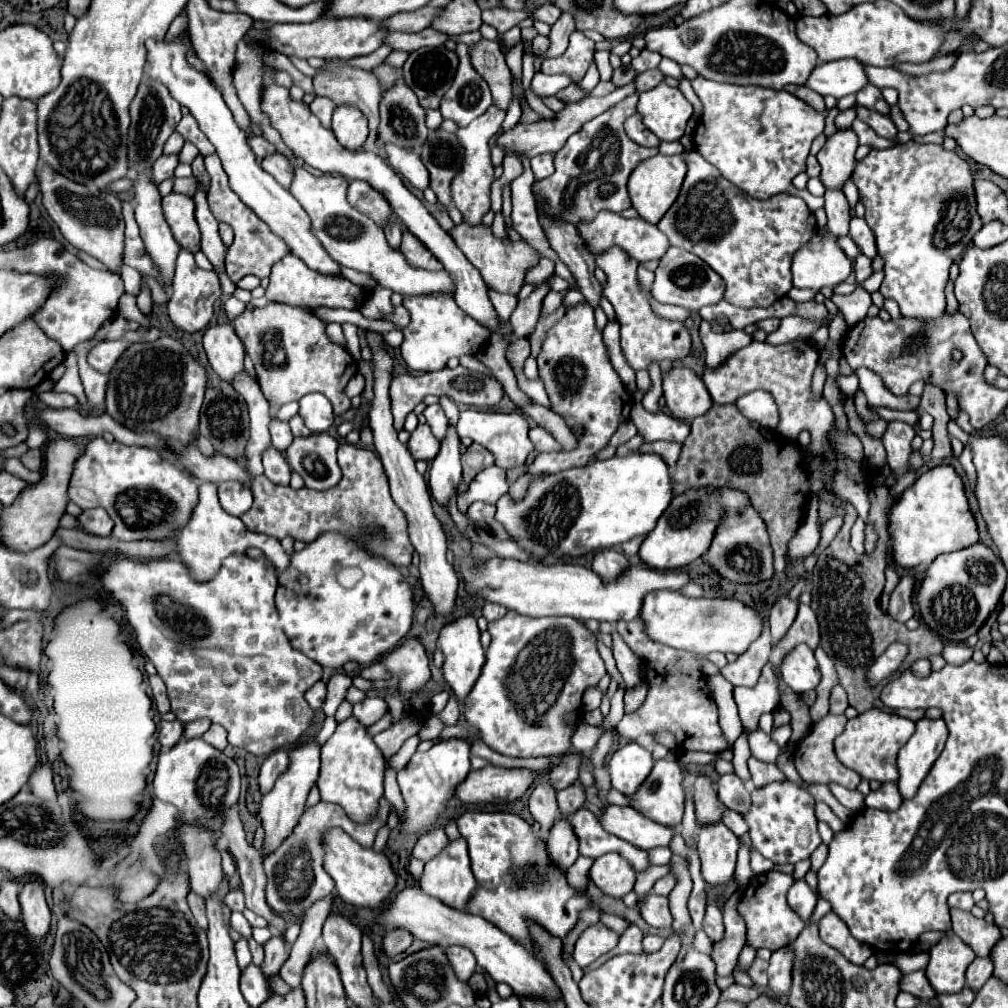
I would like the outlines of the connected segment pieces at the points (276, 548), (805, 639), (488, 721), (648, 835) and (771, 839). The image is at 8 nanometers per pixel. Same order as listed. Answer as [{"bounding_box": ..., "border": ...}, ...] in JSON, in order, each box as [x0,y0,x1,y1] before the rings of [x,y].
[{"bounding_box":[175,483,289,583],"border":[[[201,483],[197,509],[193,511],[193,517],[191,517],[189,525],[179,533],[177,545],[175,545],[175,551],[181,557],[181,563],[187,567],[189,575],[195,581],[207,583],[217,575],[217,571],[221,567],[221,561],[225,557],[229,557],[233,553],[239,553],[239,551],[241,551],[241,555],[245,555],[247,549],[251,549],[251,547],[259,547],[271,559],[271,563],[277,567],[277,571],[283,571],[283,569],[289,567],[289,557],[285,555],[285,551],[283,551],[283,547],[277,539],[265,537],[263,533],[253,533],[253,531],[245,529],[241,519],[225,513],[223,507],[219,505],[217,485]]]},{"bounding_box":[769,603,821,673],"border":[[[801,603],[799,605],[797,619],[793,621],[793,625],[785,633],[785,637],[779,643],[773,645],[773,651],[771,651],[769,661],[773,663],[773,669],[779,673],[779,665],[781,665],[783,655],[787,651],[791,651],[797,643],[805,643],[811,649],[817,649],[819,647],[819,641],[821,641],[821,631],[819,631],[817,617],[815,617],[815,613],[813,613],[813,609],[809,605],[803,605]]]},{"bounding_box":[465,611,607,757],"border":[[[507,611],[505,617],[489,623],[489,633],[493,641],[487,649],[487,661],[481,677],[465,699],[467,721],[477,727],[481,739],[501,755],[545,757],[567,753],[575,727],[565,725],[563,715],[569,713],[569,709],[581,709],[583,691],[599,685],[607,673],[595,645],[595,635],[573,617],[525,617],[515,611]]]},{"bounding_box":[601,805,675,849],"border":[[[609,805],[603,809],[601,825],[609,833],[629,841],[631,845],[637,845],[639,849],[667,847],[675,833],[673,827],[655,823],[633,807],[619,807],[619,805]]]},{"bounding_box":[745,781,821,863],"border":[[[791,781],[783,783],[769,783],[765,789],[753,791],[753,805],[745,815],[749,823],[749,835],[753,847],[773,863],[797,863],[801,859],[809,859],[811,853],[821,845],[821,837],[817,833],[817,819],[815,819],[815,801]]]}]

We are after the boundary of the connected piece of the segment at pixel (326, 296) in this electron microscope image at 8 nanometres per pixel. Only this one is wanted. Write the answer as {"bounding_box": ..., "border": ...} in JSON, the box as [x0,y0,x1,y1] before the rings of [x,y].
{"bounding_box":[265,255,365,309],"border":[[[287,255],[281,261],[277,261],[271,267],[269,275],[269,285],[265,291],[265,297],[275,303],[285,303],[291,307],[343,307],[343,309],[359,309],[365,299],[365,291],[353,283],[349,283],[343,277],[331,277],[331,275],[321,275],[317,271],[311,271],[299,257]]]}

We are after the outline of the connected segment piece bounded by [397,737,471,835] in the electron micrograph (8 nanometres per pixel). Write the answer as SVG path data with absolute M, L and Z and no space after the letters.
M453 737L447 741L437 741L429 751L415 753L409 765L397 773L397 783L401 787L407 809L403 825L417 835L429 831L435 825L435 819L443 809L445 801L453 797L457 783L461 783L469 771L471 771L469 743L465 739Z

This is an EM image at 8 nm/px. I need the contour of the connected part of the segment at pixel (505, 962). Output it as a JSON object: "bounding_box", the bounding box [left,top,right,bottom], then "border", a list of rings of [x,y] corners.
{"bounding_box":[379,885,561,999],"border":[[[417,885],[405,887],[401,893],[397,893],[397,897],[387,905],[387,909],[383,909],[379,923],[383,927],[409,929],[415,935],[415,939],[427,941],[431,945],[439,945],[443,949],[449,945],[461,945],[471,949],[477,959],[477,965],[483,971],[487,971],[495,983],[507,983],[517,995],[545,997],[545,999],[555,999],[561,995],[551,975],[543,969],[543,965],[537,959],[529,955],[529,951],[525,951],[525,947],[517,945],[511,937],[507,937],[501,929],[497,929],[487,919],[443,905],[439,899],[421,893]]]}

